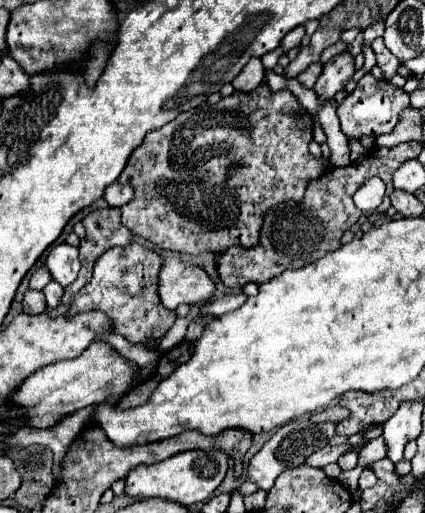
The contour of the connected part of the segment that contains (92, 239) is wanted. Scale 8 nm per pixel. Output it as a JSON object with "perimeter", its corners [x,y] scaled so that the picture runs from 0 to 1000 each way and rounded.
{"perimeter":[[[282,405],[221,409],[193,433],[202,441],[202,460],[188,472],[193,526],[188,526],[179,550],[169,550],[169,558],[151,561],[151,581],[146,581],[141,596],[132,604],[127,600],[108,604],[118,616],[141,616],[141,612],[160,608],[169,581],[216,542],[216,519],[240,491],[249,491],[264,480],[311,476],[311,452],[301,444],[292,444],[287,433],[282,433]]]}

